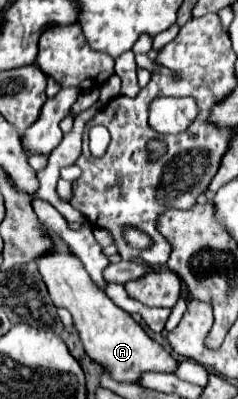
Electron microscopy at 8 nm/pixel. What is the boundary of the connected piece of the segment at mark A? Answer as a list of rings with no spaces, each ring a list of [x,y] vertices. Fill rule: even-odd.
[[[53,235],[53,241],[55,249],[37,261],[39,273],[47,285],[51,301],[57,307],[65,307],[73,315],[73,325],[81,337],[85,353],[99,363],[103,371],[109,371],[111,379],[125,383],[139,383],[141,375],[147,371],[175,373],[179,361],[173,359],[173,355],[169,355],[157,341],[153,341],[129,313],[119,309],[103,291],[97,289],[83,263],[69,251],[61,237]]]

